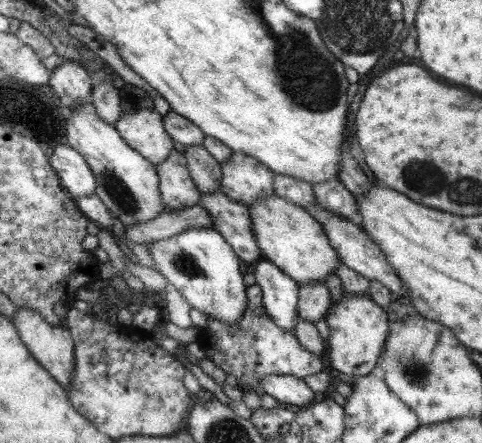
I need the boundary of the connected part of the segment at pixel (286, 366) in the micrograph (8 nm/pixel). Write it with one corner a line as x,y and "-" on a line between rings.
256,283
246,291
248,306
238,324
222,324
208,317
208,328
201,330
197,338
205,358
212,360
226,374
237,377
240,387
245,390
260,390
261,380
273,376
292,376
305,379
319,374
327,368
325,359
305,349
292,332
279,328
267,315
263,306
260,286

